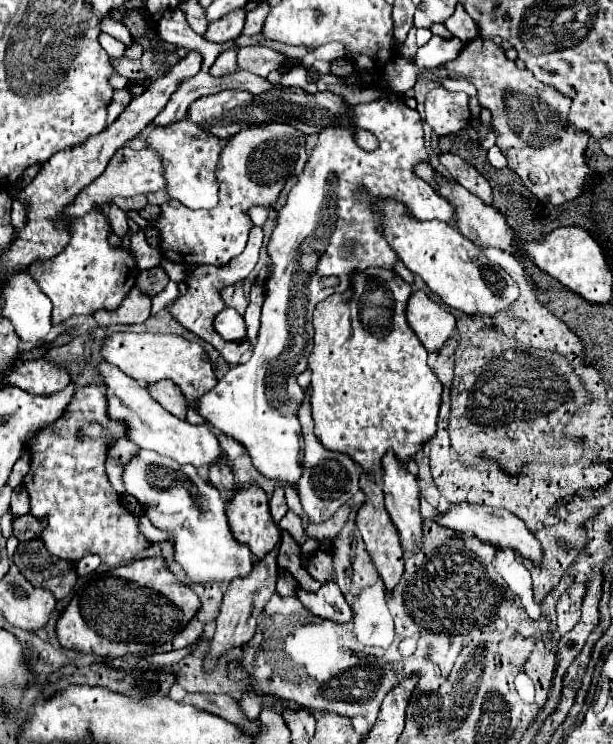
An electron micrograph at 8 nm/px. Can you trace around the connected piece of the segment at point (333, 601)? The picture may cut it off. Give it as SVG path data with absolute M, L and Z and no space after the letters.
M334 581L324 583L318 591L306 591L298 587L296 597L310 613L322 619L330 619L336 623L348 623L352 619L352 609Z

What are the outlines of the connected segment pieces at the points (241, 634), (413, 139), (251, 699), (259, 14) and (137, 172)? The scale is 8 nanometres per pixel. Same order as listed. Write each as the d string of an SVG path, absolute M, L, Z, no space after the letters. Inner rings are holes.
M274 549L272 553L268 553L268 557L254 561L252 573L248 573L248 577L238 577L236 581L230 581L230 587L224 595L222 607L220 607L220 615L216 619L216 633L212 639L212 649L206 655L206 669L212 671L216 665L216 659L222 655L224 649L230 649L232 645L244 645L246 641L252 639L254 631L256 631L256 619L258 615L264 611L264 605L268 603L268 599L272 597L272 593L276 591L276 573L278 573L278 565L276 565L276 557L278 557L278 549Z
M376 99L372 103L350 105L346 103L348 113L352 113L350 125L352 129L344 129L342 125L332 125L320 131L318 143L300 175L298 183L288 193L288 201L278 215L278 223L268 243L270 255L270 277L266 281L264 305L262 305L262 325L258 331L258 343L250 361L232 367L208 395L200 397L196 403L196 411L210 421L216 429L226 433L228 437L240 441L250 453L254 467L268 479L276 479L278 483L290 481L296 487L296 481L302 473L300 457L302 457L302 433L298 423L298 407L304 399L304 389L296 383L296 375L308 367L308 355L312 351L312 311L314 305L330 297L332 293L342 293L350 289L350 275L358 269L366 267L386 267L392 269L398 261L392 247L386 245L380 231L376 231L376 221L356 189L364 187L372 197L392 197L408 205L410 213L418 219L438 219L448 221L454 215L452 205L440 197L426 181L416 177L414 165L420 161L428 161L428 153L424 149L422 135L422 119L416 109L406 107L404 103L390 99ZM354 129L366 129L378 137L378 149L364 151L356 145ZM336 275L340 279L338 287L320 287L320 277Z
M244 693L244 695L240 695L238 705L244 711L244 715L248 717L248 721L256 721L256 717L260 715L260 709L266 705L266 701L264 701L264 697Z
M262 3L258 7L254 7L252 11L248 11L246 15L246 25L244 25L244 35L256 35L256 33L262 33L262 27L264 27L264 21L266 21L266 15L270 11L270 5L268 3Z
M124 145L122 149L118 149L112 155L106 171L96 181L92 181L92 185L84 187L76 195L76 201L72 201L72 205L68 205L68 209L64 209L64 217L78 219L78 217L84 217L88 211L96 209L98 205L100 207L108 205L112 201L112 197L118 197L118 195L122 195L122 197L134 197L134 195L158 191L158 189L164 189L164 187L166 187L166 183L164 183L164 177L162 177L162 163L156 157L156 153L152 153L152 149L134 151L128 145Z

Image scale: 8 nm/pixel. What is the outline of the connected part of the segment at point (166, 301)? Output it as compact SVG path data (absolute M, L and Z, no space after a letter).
M170 281L162 293L158 293L156 297L152 297L152 315L156 315L156 313L158 313L160 309L164 309L166 305L170 305L178 295L180 295L180 293L178 293L178 285Z

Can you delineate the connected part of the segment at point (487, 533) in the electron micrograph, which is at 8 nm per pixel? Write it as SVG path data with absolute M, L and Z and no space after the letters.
M452 503L452 507L434 517L436 523L440 525L446 525L454 531L462 531L462 533L470 533L482 541L488 541L492 545L500 545L500 547L508 547L508 549L514 549L514 551L520 551L520 555L524 555L526 559L532 559L536 565L540 563L542 559L542 549L540 549L540 543L536 541L536 537L526 529L524 521L520 521L516 515L512 515L510 511L506 509L494 509L494 507L484 507L484 505L478 505L478 503Z

